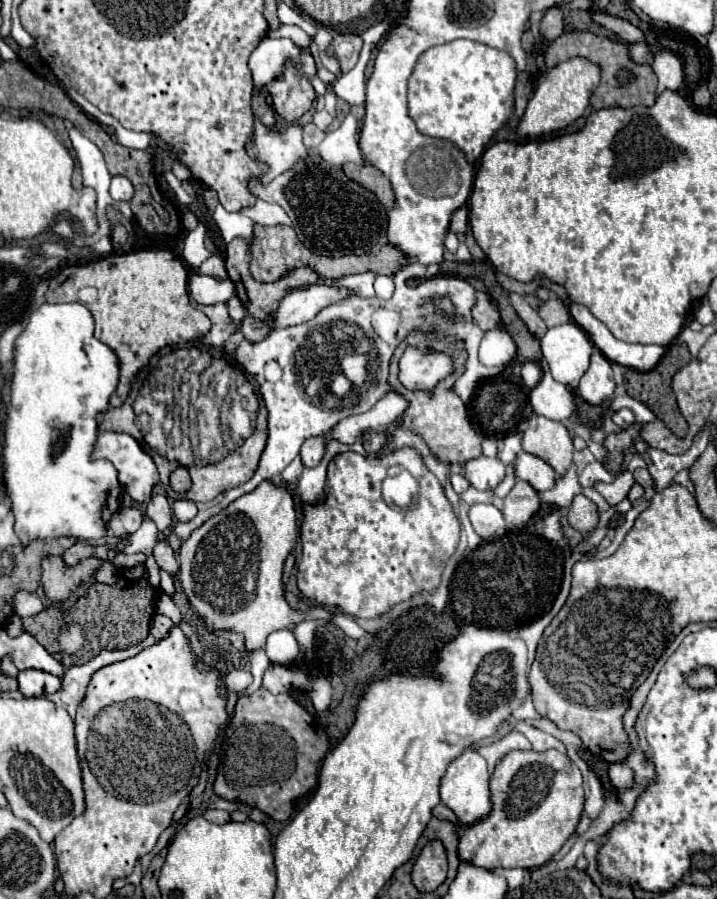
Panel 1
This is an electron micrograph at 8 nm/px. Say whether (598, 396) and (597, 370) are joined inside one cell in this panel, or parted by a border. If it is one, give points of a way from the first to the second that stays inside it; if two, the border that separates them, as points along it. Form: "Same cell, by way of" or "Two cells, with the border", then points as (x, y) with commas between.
Same cell, by way of (601, 383)

